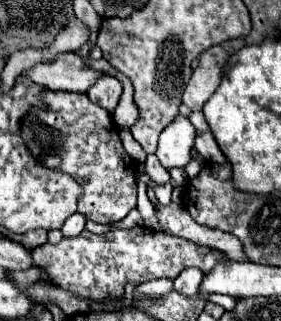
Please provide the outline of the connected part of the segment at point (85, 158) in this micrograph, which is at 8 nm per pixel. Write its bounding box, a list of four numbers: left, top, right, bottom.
[22,91,138,223]

